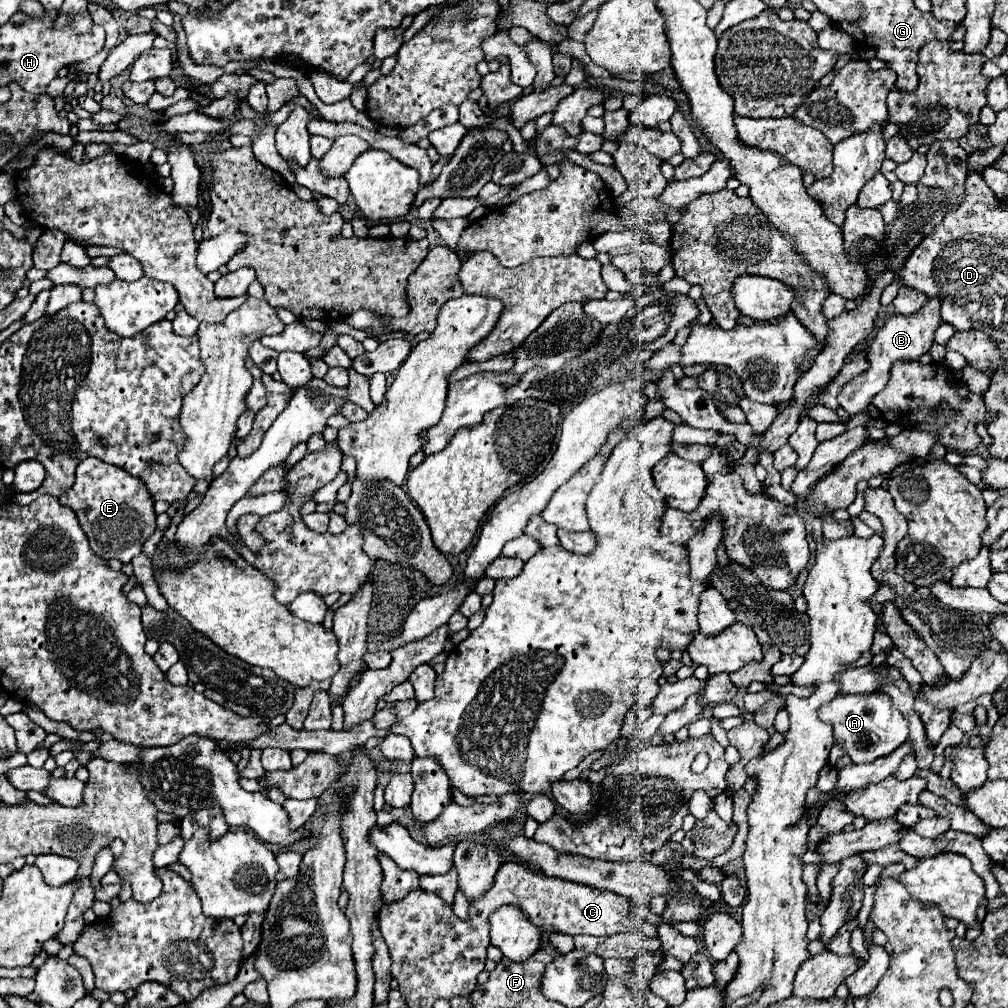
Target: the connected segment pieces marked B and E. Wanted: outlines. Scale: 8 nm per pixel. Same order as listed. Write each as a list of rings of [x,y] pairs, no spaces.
[[[934,298],[934,300],[928,300],[924,304],[922,310],[918,310],[916,314],[910,314],[910,316],[898,316],[894,314],[880,330],[878,334],[874,336],[870,348],[868,348],[868,354],[866,354],[866,360],[868,360],[868,370],[858,374],[856,378],[852,378],[844,388],[842,392],[838,394],[838,402],[840,406],[850,414],[850,416],[856,416],[856,414],[862,414],[868,410],[868,406],[872,404],[872,398],[876,396],[876,392],[884,390],[884,386],[888,384],[888,376],[890,376],[890,370],[896,362],[912,362],[916,358],[920,358],[922,354],[926,354],[930,350],[930,346],[934,344],[934,332],[936,328],[942,324],[940,320],[940,302]]]
[[[86,458],[76,468],[76,482],[60,496],[60,504],[76,512],[80,526],[88,536],[90,548],[104,560],[118,558],[120,562],[128,564],[142,552],[142,544],[156,530],[154,502],[144,488],[144,482],[98,458]]]

